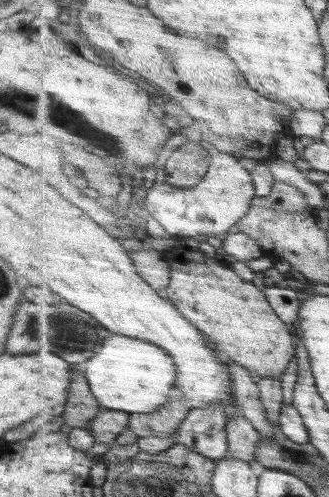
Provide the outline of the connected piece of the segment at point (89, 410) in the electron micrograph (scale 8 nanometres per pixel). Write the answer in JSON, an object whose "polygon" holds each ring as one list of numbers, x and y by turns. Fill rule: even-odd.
{"polygon":[[72,365,72,385,70,385,70,401,64,414,64,427,69,429,90,429,92,420,104,409,94,395,88,377,84,377,82,365]]}

